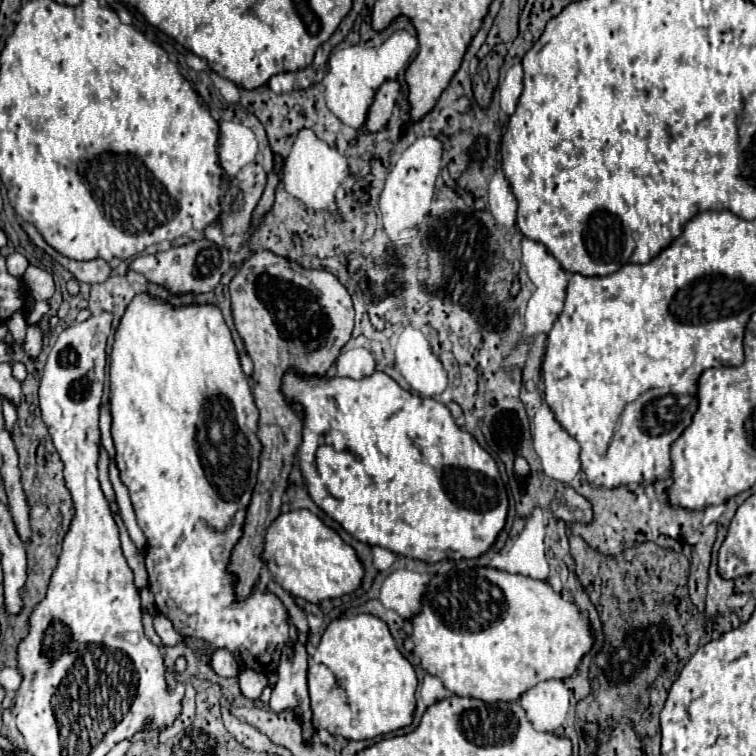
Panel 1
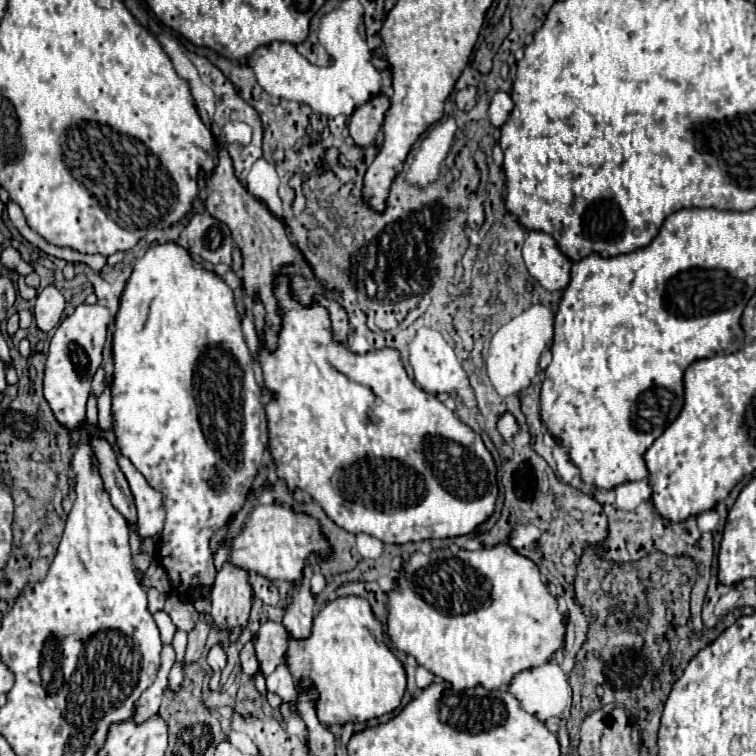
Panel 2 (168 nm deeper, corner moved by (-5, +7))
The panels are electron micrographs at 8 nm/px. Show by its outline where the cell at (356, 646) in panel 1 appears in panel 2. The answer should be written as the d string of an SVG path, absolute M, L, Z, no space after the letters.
M343 597L329 601L313 619L313 633L307 641L289 641L287 665L295 681L299 677L311 677L317 693L319 705L317 715L323 725L345 725L345 723L367 723L381 715L395 711L407 689L407 673L403 663L393 655L385 643L383 625L375 617L371 605L363 597Z

